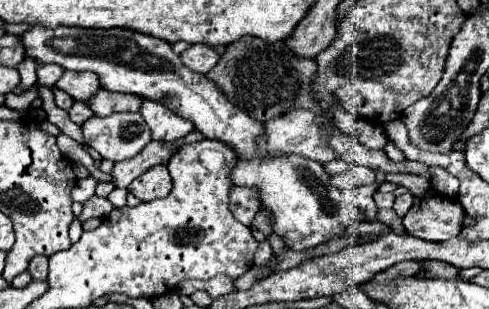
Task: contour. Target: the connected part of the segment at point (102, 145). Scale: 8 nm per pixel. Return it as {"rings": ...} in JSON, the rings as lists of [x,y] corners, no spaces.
{"rings":[[[114,113],[112,117],[90,117],[84,125],[86,143],[104,159],[126,161],[150,143],[150,129],[140,113]]]}

